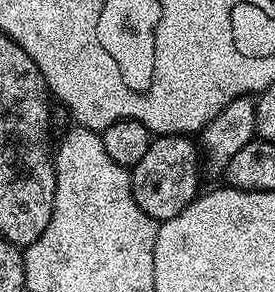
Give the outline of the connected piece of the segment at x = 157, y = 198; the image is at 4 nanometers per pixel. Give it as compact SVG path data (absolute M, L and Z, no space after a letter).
M186 135L155 136L153 140L151 140L146 154L140 158L140 163L136 163L130 169L132 195L136 199L136 203L140 203L140 211L147 213L153 221L161 223L172 219L176 215L180 215L180 211L184 211L184 207L191 205L195 197L199 196L198 165L200 169L200 149L195 142L194 146L190 141L193 140Z

